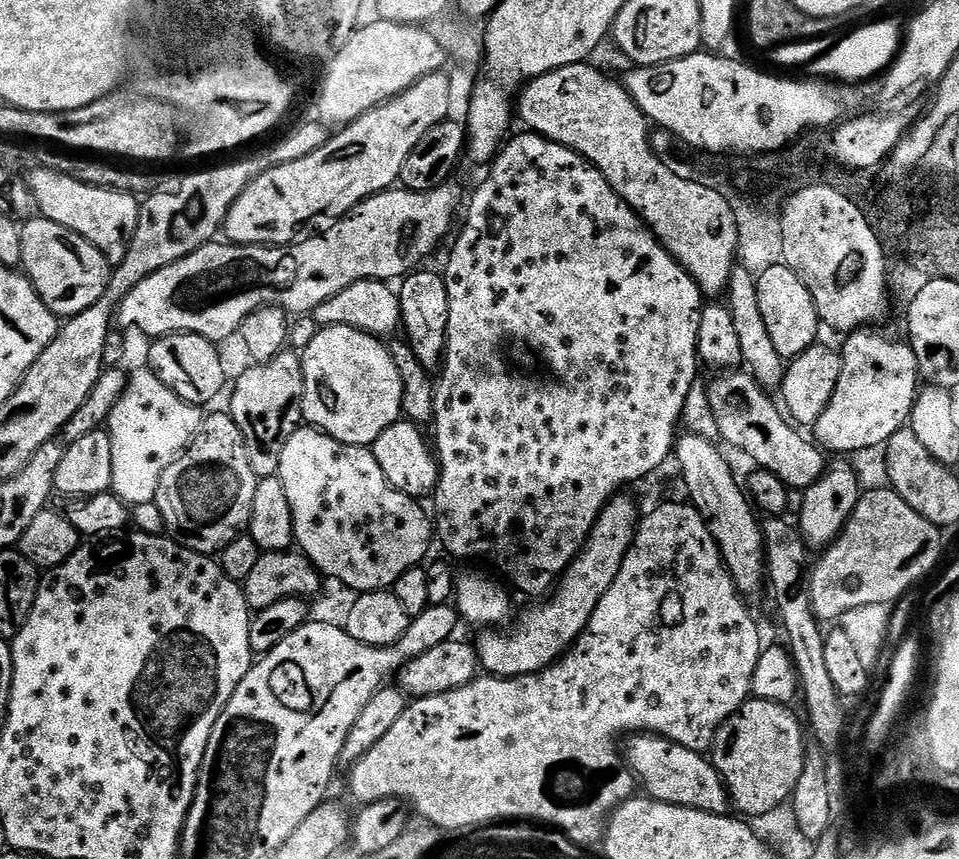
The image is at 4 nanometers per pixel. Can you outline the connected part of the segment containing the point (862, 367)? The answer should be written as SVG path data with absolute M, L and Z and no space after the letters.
M863 328L847 335L844 346L840 348L843 358L842 372L838 376L834 396L827 404L826 410L812 426L815 443L827 453L838 456L850 456L852 452L862 452L872 448L879 449L887 445L890 437L898 429L905 427L912 417L913 403L920 389L920 377L917 366L917 356L909 343L889 338L874 328Z

